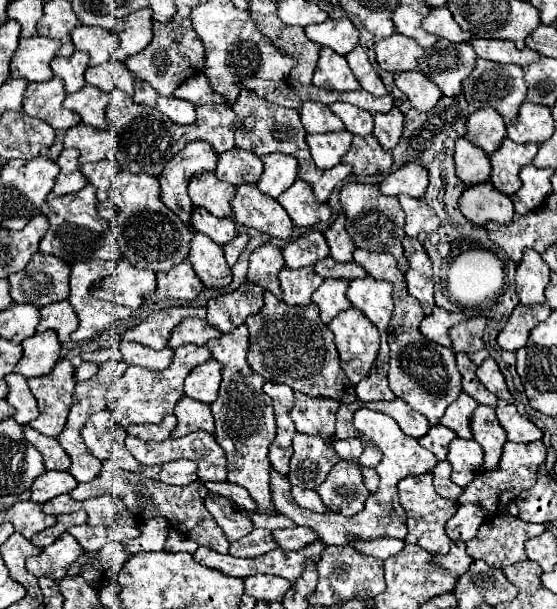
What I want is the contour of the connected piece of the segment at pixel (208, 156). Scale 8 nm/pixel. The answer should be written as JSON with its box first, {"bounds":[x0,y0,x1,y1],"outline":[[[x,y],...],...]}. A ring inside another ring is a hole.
{"bounds":[160,141,216,223],"outline":[[[206,141],[188,143],[160,173],[162,203],[172,209],[184,223],[190,221],[192,201],[188,197],[188,181],[198,171],[216,169],[216,151]]]}

